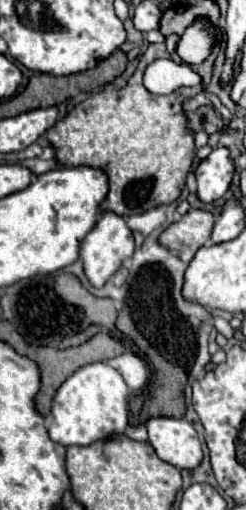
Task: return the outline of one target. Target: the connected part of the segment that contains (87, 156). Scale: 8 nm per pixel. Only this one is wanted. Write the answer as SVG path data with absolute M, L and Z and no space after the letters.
M165 43L149 45L125 87L91 93L91 97L75 105L63 121L55 123L43 133L43 137L55 149L55 159L59 165L85 165L105 171L109 191L101 203L101 211L113 211L119 217L129 217L145 213L151 207L173 203L181 195L185 177L191 171L195 157L195 145L193 137L187 133L181 101L197 95L210 83L220 50L219 44L214 45L203 63L191 66L202 78L199 89L181 87L169 95L155 97L143 87L143 71L149 63L153 63L153 59L170 56L165 51Z

